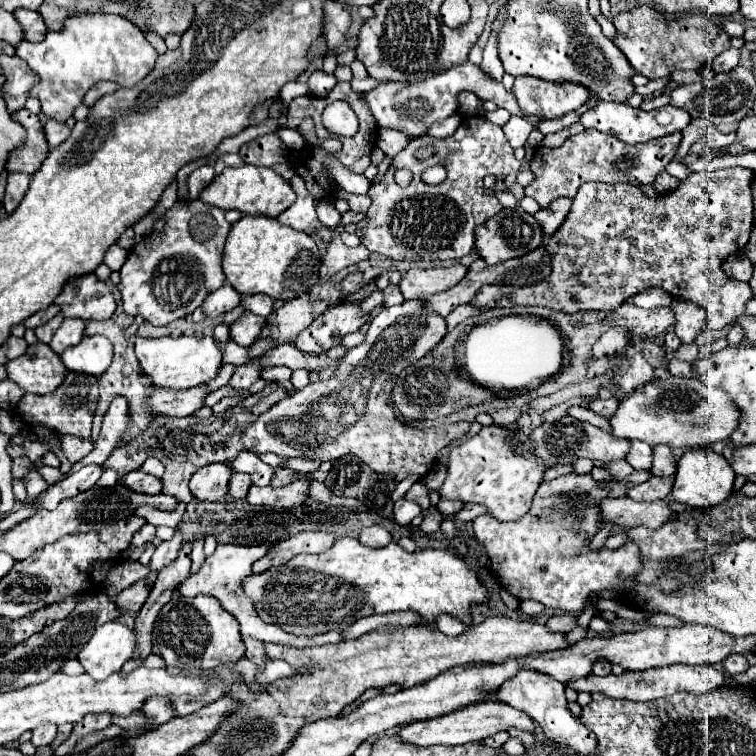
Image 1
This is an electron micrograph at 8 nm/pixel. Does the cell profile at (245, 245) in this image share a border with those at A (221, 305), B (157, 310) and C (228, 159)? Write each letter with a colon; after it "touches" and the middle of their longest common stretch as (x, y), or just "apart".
A: touches (234, 288)
B: touches (223, 252)
C: apart

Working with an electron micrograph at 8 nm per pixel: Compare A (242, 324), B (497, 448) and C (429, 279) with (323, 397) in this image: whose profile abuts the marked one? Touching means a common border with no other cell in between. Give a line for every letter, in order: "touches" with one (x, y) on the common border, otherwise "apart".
A: apart
B: touches (458, 440)
C: touches (414, 297)

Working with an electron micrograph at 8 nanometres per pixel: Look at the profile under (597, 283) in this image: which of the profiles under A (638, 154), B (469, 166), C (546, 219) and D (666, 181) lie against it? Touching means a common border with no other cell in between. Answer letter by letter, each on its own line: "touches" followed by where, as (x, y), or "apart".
A: touches (604, 182)
B: apart
C: touches (564, 220)
D: touches (672, 190)

